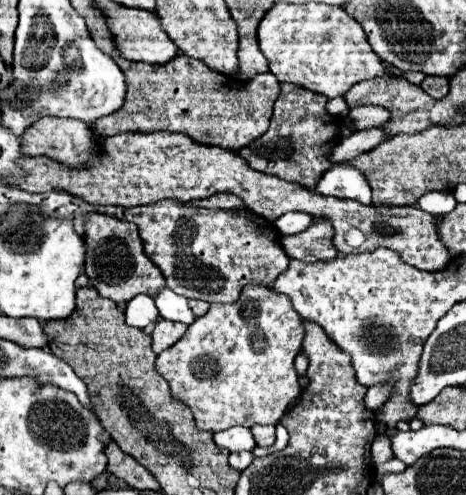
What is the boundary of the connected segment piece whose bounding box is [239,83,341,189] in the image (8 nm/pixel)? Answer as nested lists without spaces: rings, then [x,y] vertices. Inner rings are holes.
[[[281,83],[281,95],[275,101],[269,131],[239,151],[245,161],[263,173],[273,173],[285,181],[315,189],[323,171],[331,169],[329,153],[341,141],[337,117],[327,113],[327,97],[301,89],[293,83]]]

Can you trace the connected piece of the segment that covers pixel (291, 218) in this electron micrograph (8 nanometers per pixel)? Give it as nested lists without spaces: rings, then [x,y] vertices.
[[[285,213],[275,221],[275,227],[279,229],[281,235],[295,235],[305,231],[313,223],[313,217],[307,213]]]

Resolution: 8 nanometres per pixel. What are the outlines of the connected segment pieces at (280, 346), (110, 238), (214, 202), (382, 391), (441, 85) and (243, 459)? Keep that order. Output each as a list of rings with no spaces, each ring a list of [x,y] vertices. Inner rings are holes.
[[[245,285],[235,303],[213,303],[203,317],[197,317],[187,333],[157,357],[157,371],[169,383],[173,397],[191,409],[199,429],[215,433],[233,425],[275,425],[301,393],[293,359],[301,351],[303,337],[303,319],[283,293],[267,285]]]
[[[91,211],[85,215],[85,273],[91,285],[99,291],[101,297],[107,297],[115,303],[129,301],[139,293],[155,295],[165,279],[161,271],[151,263],[151,259],[143,251],[143,243],[137,233],[137,225],[117,219],[107,213]]]
[[[217,193],[203,201],[191,201],[191,205],[203,205],[209,209],[241,209],[241,207],[245,207],[243,201],[231,193]]]
[[[377,385],[377,387],[371,387],[369,391],[367,391],[367,395],[365,395],[365,407],[369,409],[369,411],[377,411],[381,405],[383,405],[383,401],[387,401],[387,397],[389,397],[389,389],[385,387],[385,385]]]
[[[425,77],[425,81],[421,83],[421,87],[435,99],[441,99],[447,95],[449,91],[449,79],[447,77]]]
[[[239,451],[239,453],[231,453],[229,455],[229,465],[233,469],[237,469],[237,471],[247,469],[251,465],[251,461],[253,461],[253,453],[251,451]]]

